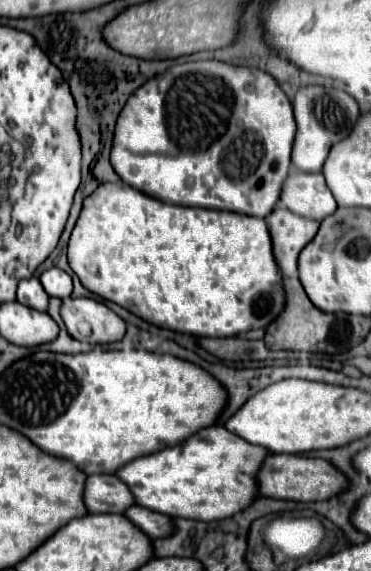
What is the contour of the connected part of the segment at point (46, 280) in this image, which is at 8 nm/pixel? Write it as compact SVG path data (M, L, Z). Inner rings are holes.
M51 267L51 269L43 271L43 275L41 275L39 279L41 279L41 285L45 287L47 295L51 295L51 297L65 299L65 297L69 297L71 291L73 291L71 277L69 277L65 271L57 269L57 267Z

